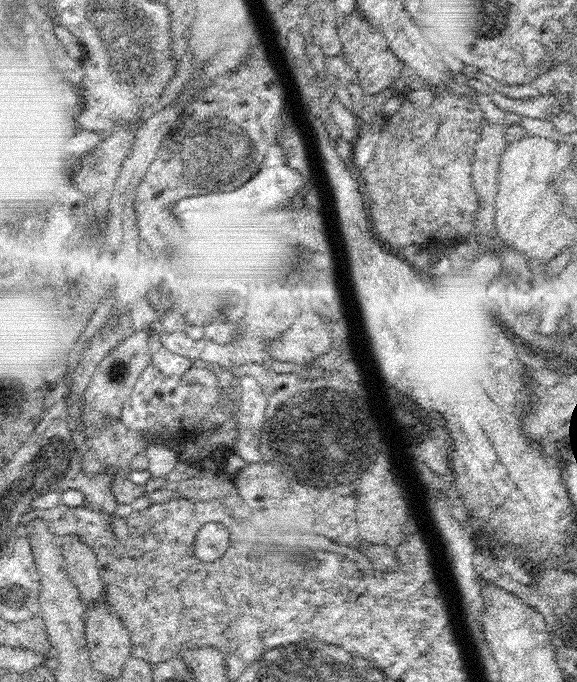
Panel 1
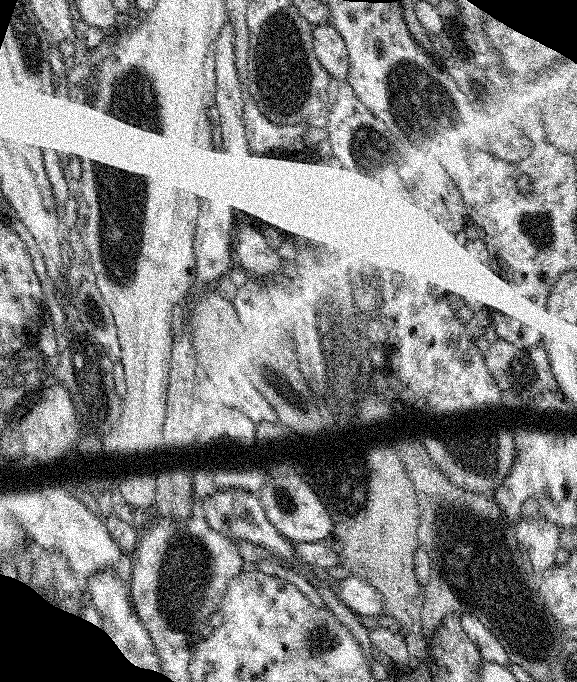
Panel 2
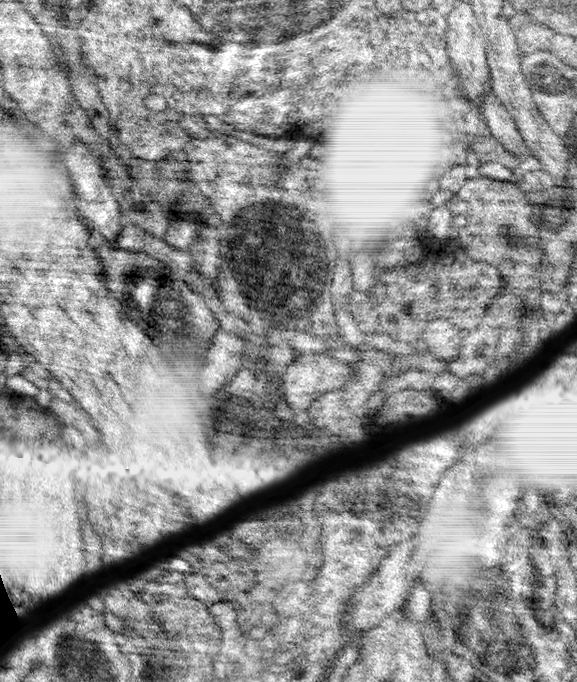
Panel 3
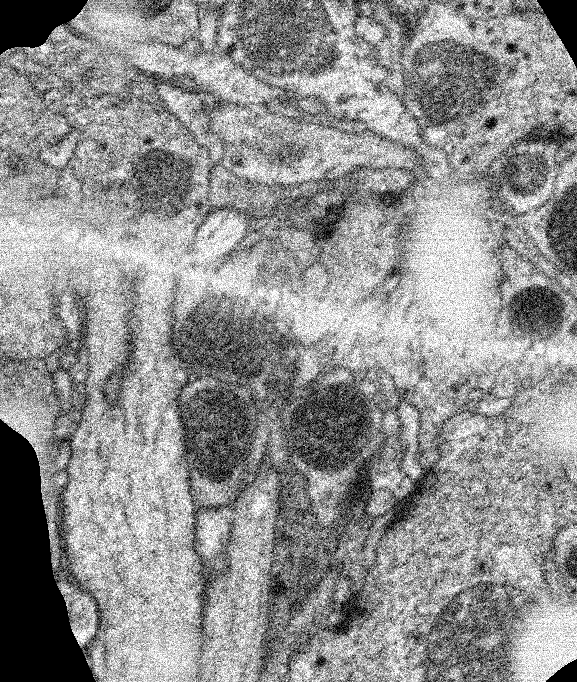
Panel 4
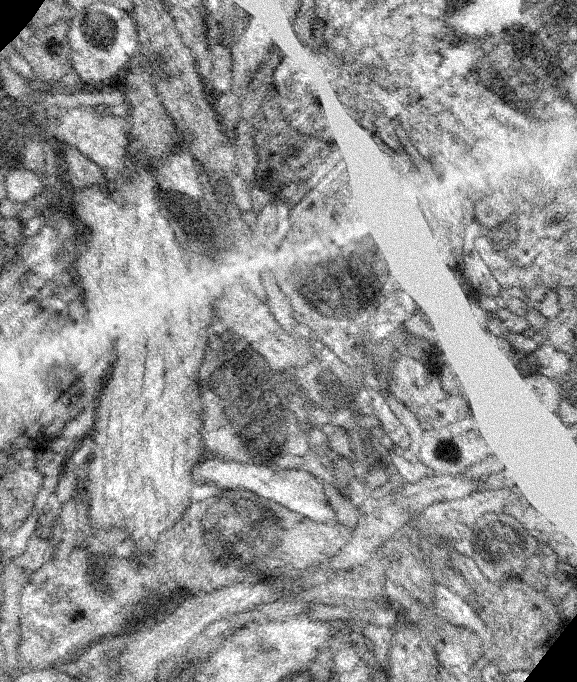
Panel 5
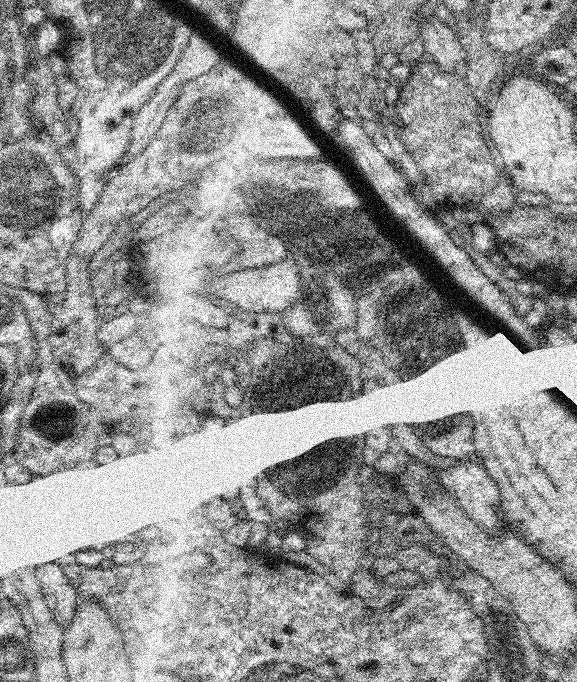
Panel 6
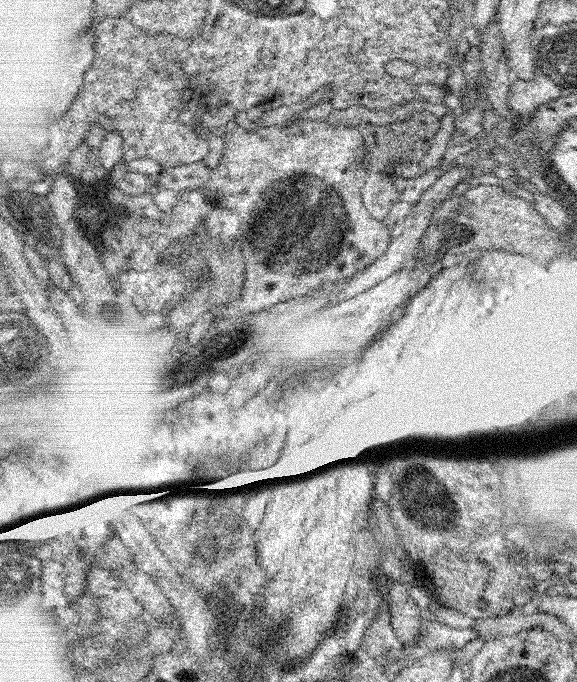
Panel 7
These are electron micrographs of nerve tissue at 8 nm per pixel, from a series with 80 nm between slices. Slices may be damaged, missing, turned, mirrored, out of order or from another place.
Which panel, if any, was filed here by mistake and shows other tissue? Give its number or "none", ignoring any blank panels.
2

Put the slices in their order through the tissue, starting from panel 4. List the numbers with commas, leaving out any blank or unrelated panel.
4, 6, 3, 1, 5, 7

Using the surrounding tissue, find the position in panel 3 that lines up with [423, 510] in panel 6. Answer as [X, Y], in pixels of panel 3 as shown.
[147, 190]

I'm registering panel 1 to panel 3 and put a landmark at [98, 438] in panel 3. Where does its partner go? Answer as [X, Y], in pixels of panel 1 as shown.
[436, 279]

